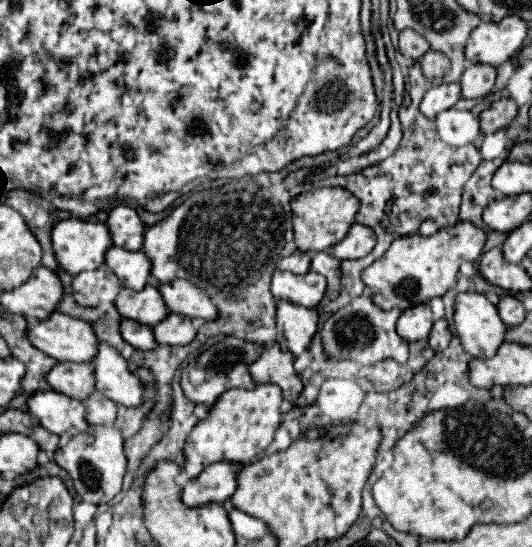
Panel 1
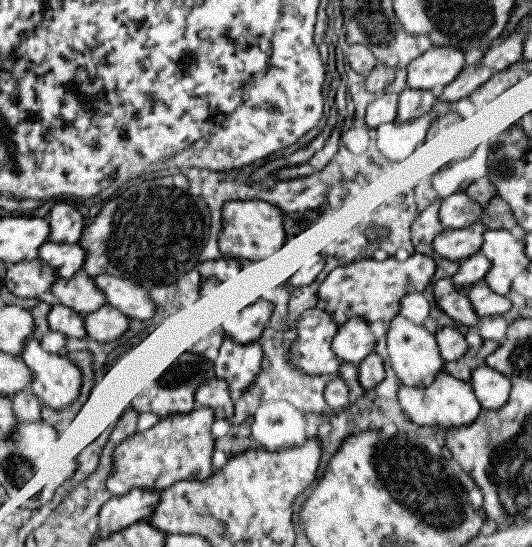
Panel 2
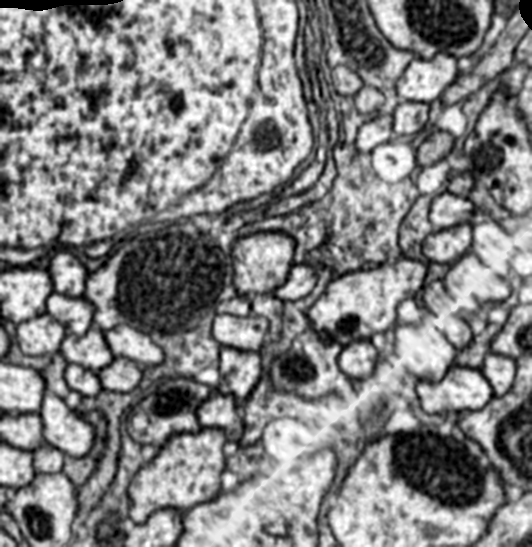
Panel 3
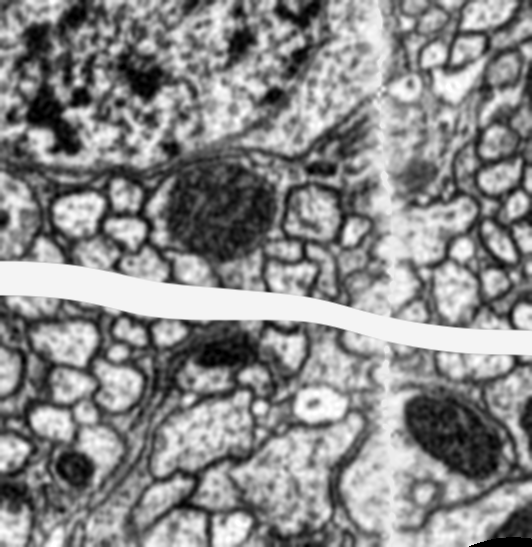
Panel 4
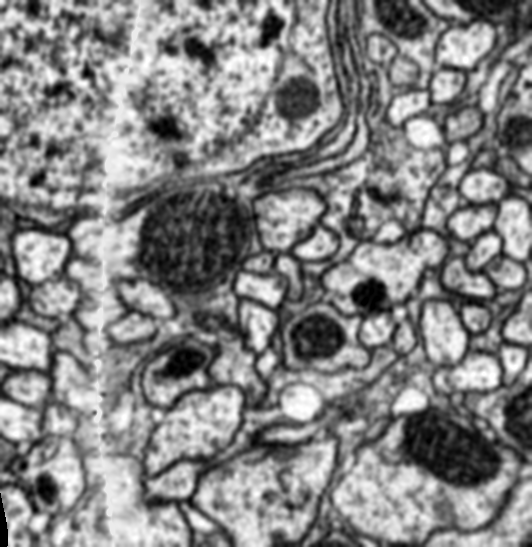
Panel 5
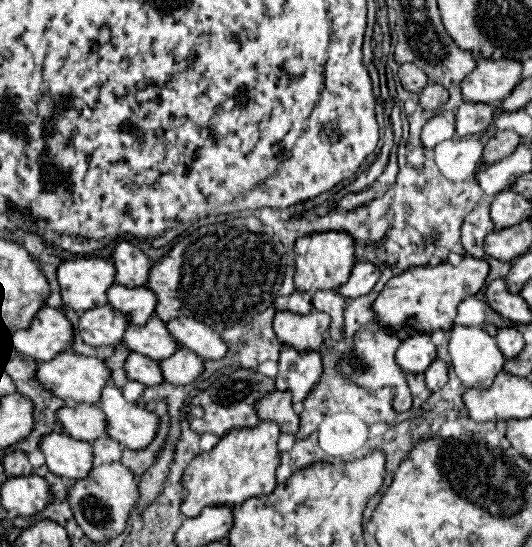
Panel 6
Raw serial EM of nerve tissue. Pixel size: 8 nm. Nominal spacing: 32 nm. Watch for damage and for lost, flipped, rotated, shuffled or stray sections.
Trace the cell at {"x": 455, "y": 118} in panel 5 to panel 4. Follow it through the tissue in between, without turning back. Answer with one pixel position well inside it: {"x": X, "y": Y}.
{"x": 506, "y": 68}

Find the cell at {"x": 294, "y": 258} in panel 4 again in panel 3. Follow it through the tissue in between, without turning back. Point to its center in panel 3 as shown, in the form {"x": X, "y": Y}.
{"x": 240, "y": 306}

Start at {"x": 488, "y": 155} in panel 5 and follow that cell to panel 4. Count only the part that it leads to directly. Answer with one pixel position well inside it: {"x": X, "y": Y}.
{"x": 526, "y": 121}

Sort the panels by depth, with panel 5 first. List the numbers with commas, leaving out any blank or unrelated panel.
5, 1, 3, 6, 2, 4

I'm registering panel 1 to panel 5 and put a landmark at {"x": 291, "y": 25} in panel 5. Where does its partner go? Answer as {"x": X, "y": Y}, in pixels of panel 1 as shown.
{"x": 322, "y": 22}

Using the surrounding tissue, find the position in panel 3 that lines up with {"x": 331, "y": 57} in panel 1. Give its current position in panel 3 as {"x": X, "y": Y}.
{"x": 264, "y": 97}

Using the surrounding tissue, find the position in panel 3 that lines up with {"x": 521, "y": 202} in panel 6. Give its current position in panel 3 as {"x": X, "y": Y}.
{"x": 458, "y": 202}

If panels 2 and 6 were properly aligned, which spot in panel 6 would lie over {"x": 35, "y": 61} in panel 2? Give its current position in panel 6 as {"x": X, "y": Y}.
{"x": 87, "y": 101}

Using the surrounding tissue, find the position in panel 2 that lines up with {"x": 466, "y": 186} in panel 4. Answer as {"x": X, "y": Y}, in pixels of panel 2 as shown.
{"x": 424, "y": 247}

